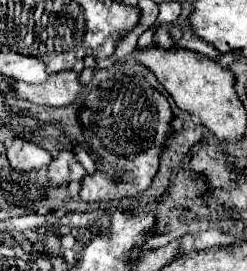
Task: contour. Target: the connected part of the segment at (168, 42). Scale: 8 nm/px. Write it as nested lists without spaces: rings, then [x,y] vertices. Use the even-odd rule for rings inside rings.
[[[163,24],[157,28],[157,34],[155,34],[155,44],[161,46],[161,48],[173,48],[173,40],[169,36],[169,28],[173,28],[173,24]]]

